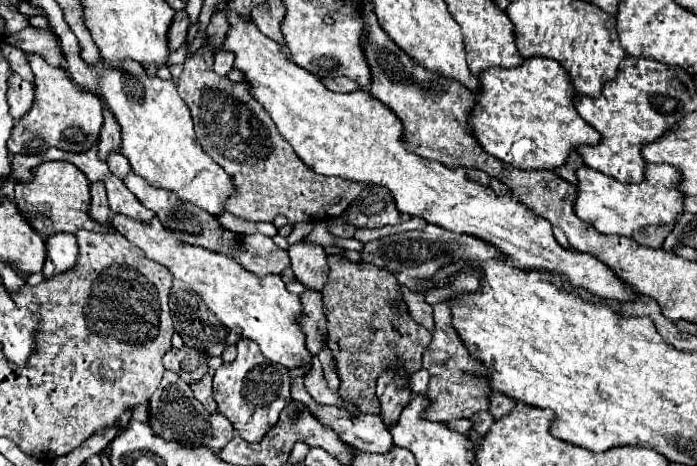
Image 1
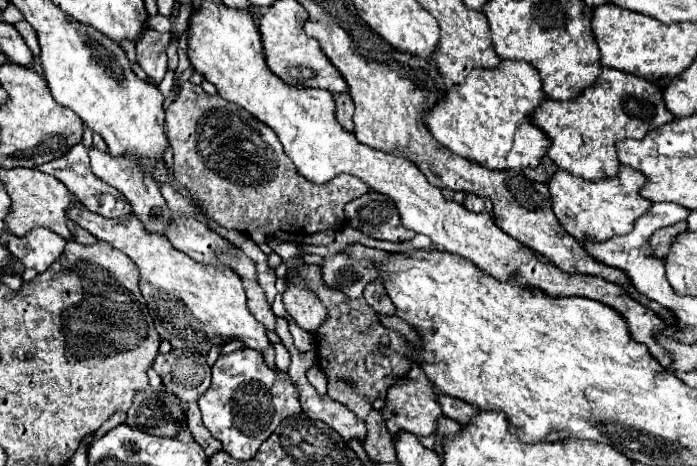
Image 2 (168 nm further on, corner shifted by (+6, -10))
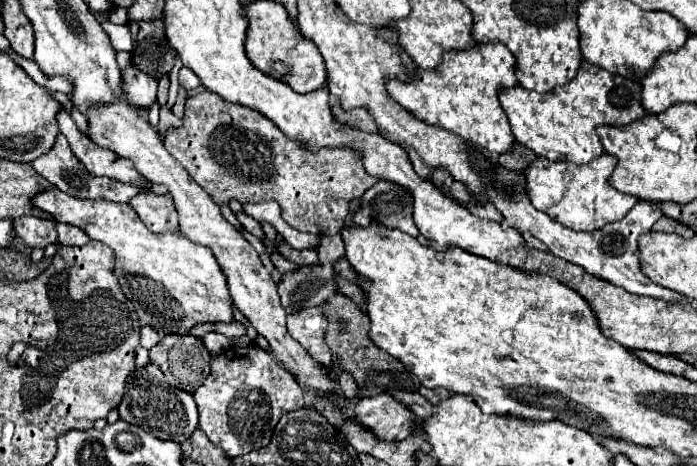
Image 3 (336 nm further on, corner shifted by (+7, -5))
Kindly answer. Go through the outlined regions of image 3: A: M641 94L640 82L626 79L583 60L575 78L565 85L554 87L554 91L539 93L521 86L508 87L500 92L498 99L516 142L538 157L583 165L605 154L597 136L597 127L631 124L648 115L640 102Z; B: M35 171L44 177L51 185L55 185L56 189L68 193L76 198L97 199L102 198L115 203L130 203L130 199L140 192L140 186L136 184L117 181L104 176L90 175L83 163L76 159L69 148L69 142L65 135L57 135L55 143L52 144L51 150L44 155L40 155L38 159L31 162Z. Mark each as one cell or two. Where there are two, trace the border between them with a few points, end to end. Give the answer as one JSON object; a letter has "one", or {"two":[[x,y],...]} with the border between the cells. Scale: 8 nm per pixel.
{"A":"one","B":"one"}

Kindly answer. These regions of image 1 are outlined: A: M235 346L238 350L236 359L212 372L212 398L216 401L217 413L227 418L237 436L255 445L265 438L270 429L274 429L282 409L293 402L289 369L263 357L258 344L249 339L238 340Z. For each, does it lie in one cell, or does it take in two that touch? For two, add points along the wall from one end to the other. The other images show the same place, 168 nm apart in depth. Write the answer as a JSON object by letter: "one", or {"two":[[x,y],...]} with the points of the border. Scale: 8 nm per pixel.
{"A":"one"}

